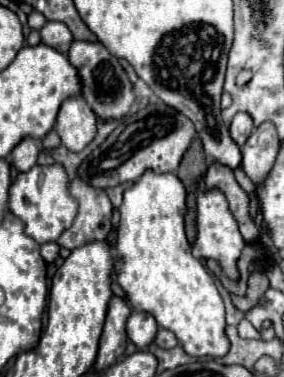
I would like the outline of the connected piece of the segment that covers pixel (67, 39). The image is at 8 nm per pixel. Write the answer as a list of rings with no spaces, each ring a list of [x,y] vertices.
[[[48,21],[40,29],[40,37],[42,37],[44,45],[50,45],[50,47],[58,49],[60,53],[66,53],[68,47],[70,47],[70,43],[72,43],[72,33],[60,21]]]

